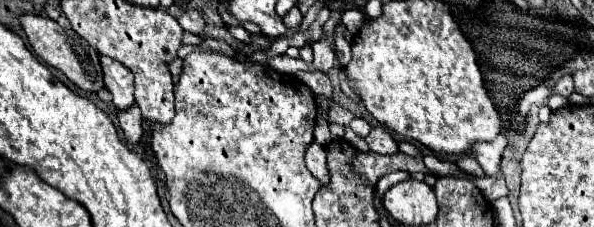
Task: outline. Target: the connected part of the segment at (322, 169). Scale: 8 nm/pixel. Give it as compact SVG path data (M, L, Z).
M316 141L306 147L306 165L308 165L310 173L312 173L320 183L326 183L326 179L328 179L326 153L324 153L324 147L318 145Z

